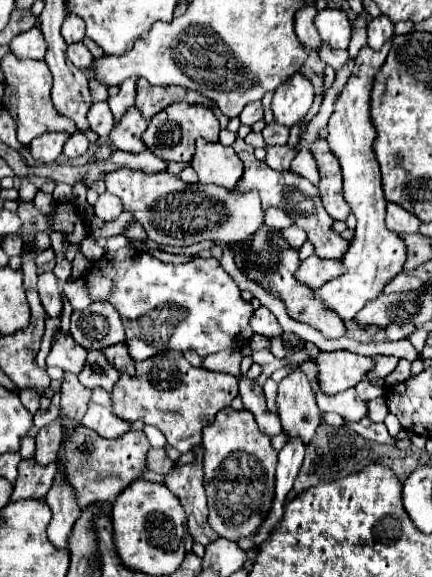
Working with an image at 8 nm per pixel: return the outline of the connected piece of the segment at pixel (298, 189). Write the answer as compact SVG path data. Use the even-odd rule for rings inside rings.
M240 152L238 158L244 164L244 174L238 182L238 190L248 190L248 188L256 188L260 192L260 200L262 200L262 208L268 206L278 206L284 212L288 212L298 228L304 228L308 232L308 240L314 244L316 248L316 256L320 258L342 258L344 252L348 250L348 240L340 238L340 234L332 232L332 218L326 214L320 196L318 196L318 188L308 182L306 178L302 178L300 174L292 172L292 170L272 170L266 162L258 162L254 160L252 152Z

